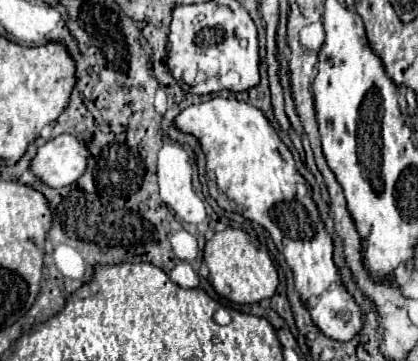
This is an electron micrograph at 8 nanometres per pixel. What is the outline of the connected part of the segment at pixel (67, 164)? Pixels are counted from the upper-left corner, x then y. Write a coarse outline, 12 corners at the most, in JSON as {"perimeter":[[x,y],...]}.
{"perimeter":[[58,135],[30,169],[48,187],[66,187],[86,171],[90,151]]}

